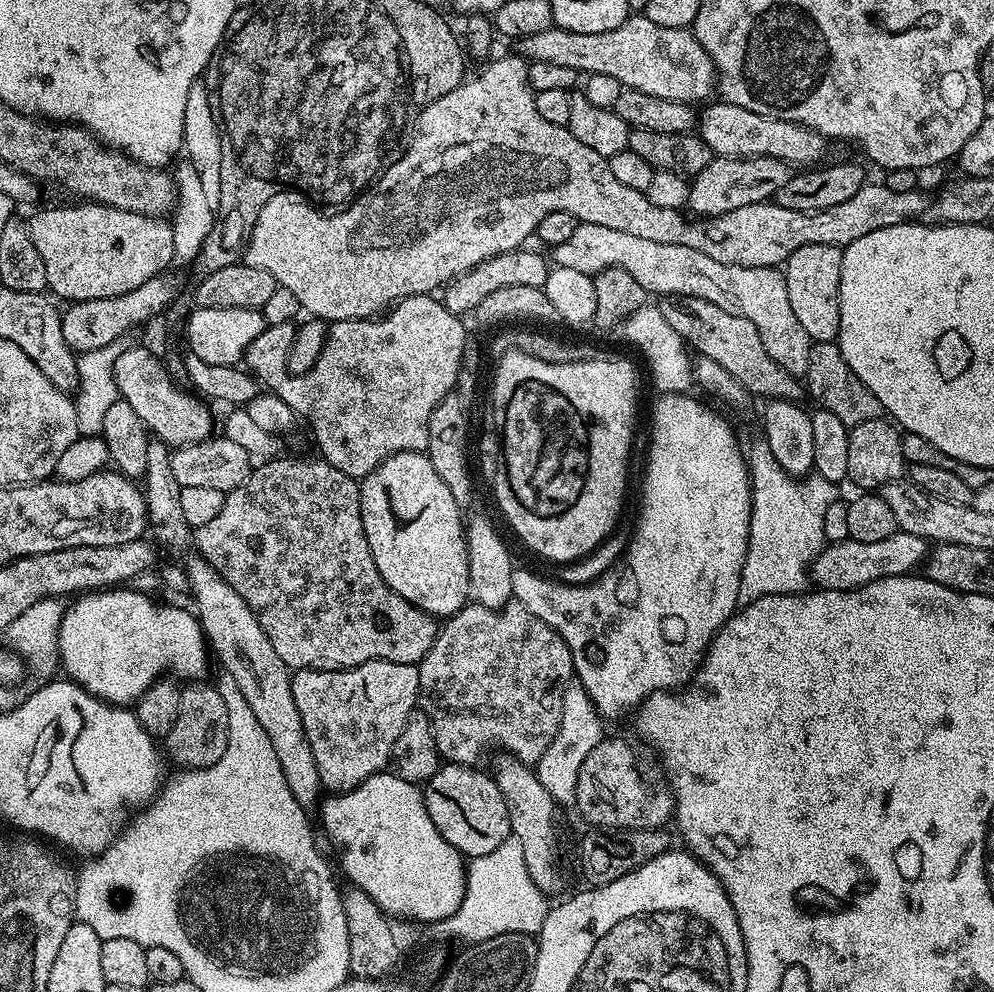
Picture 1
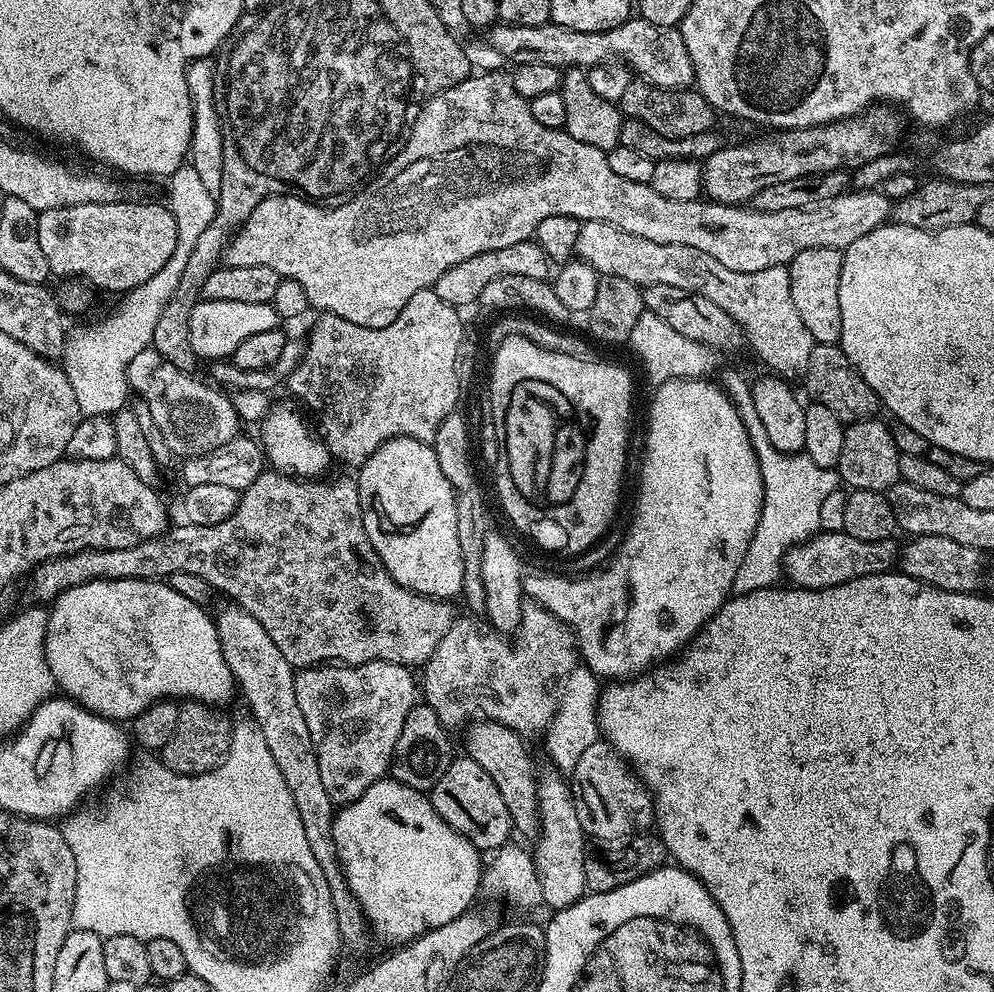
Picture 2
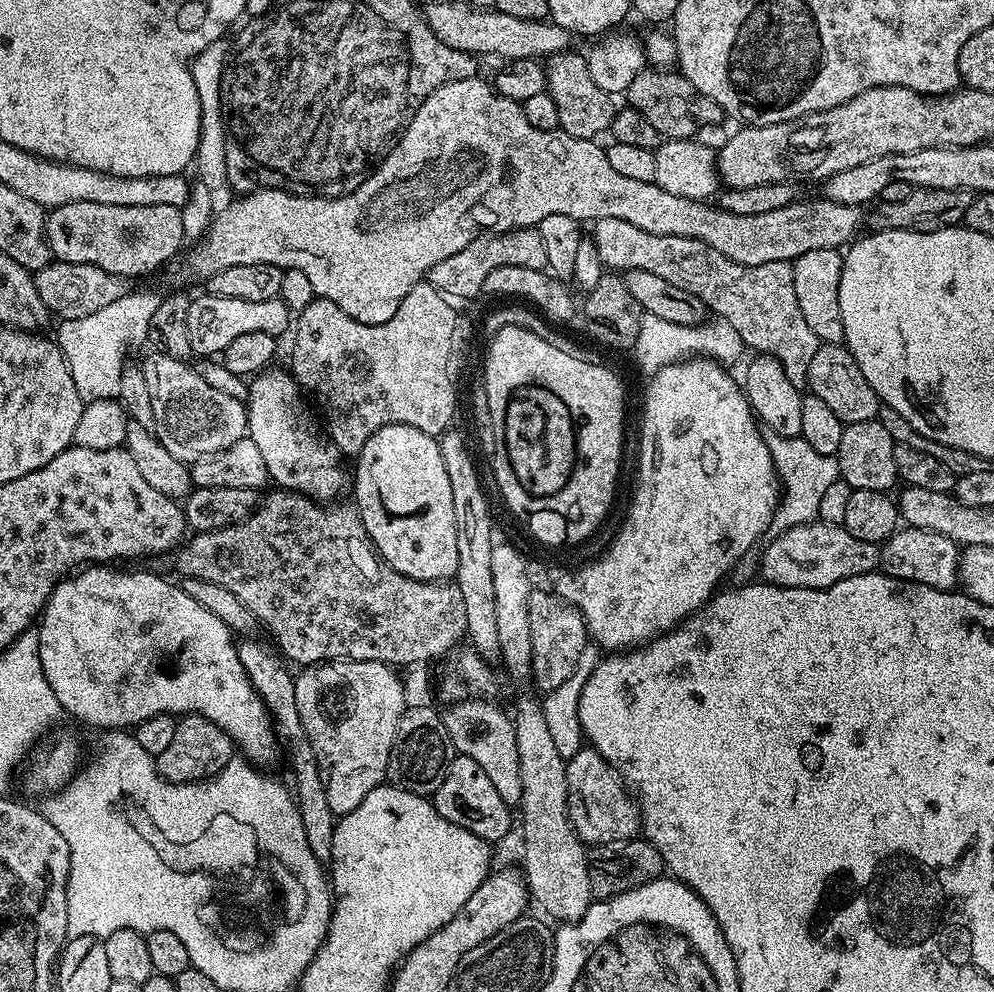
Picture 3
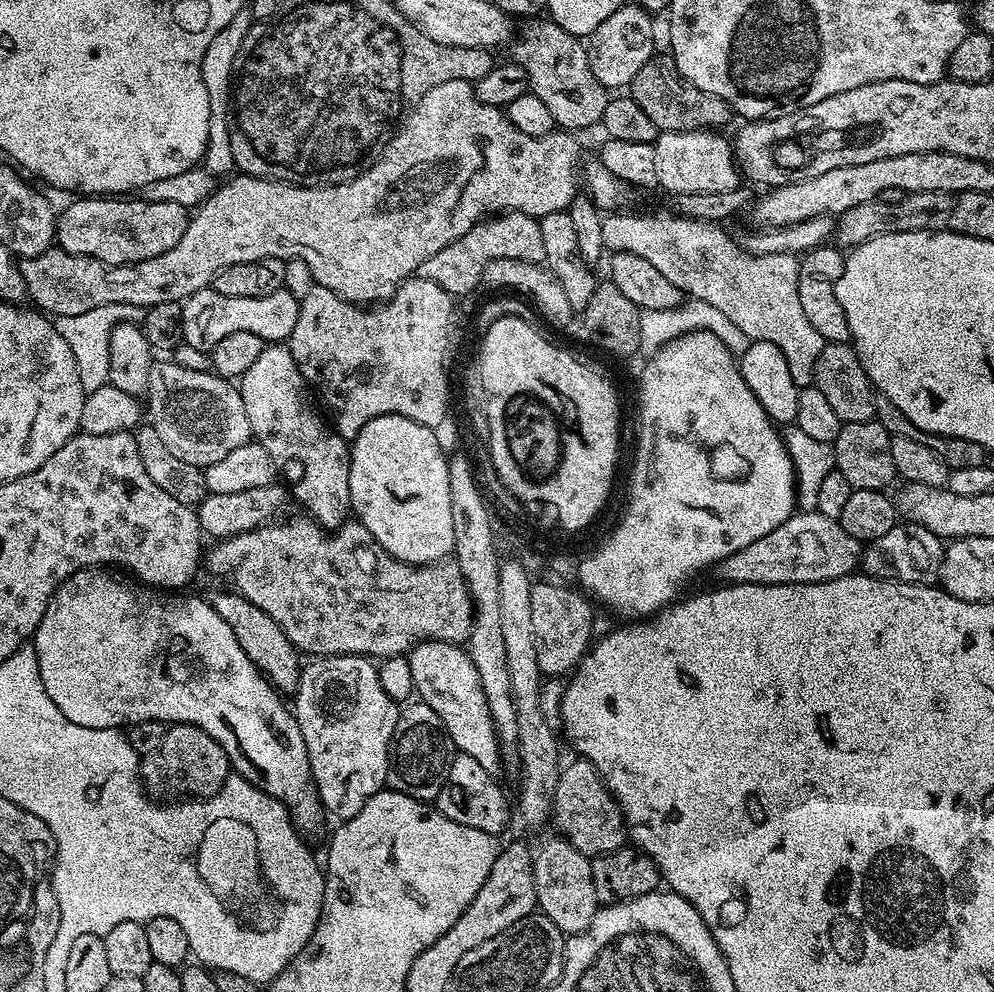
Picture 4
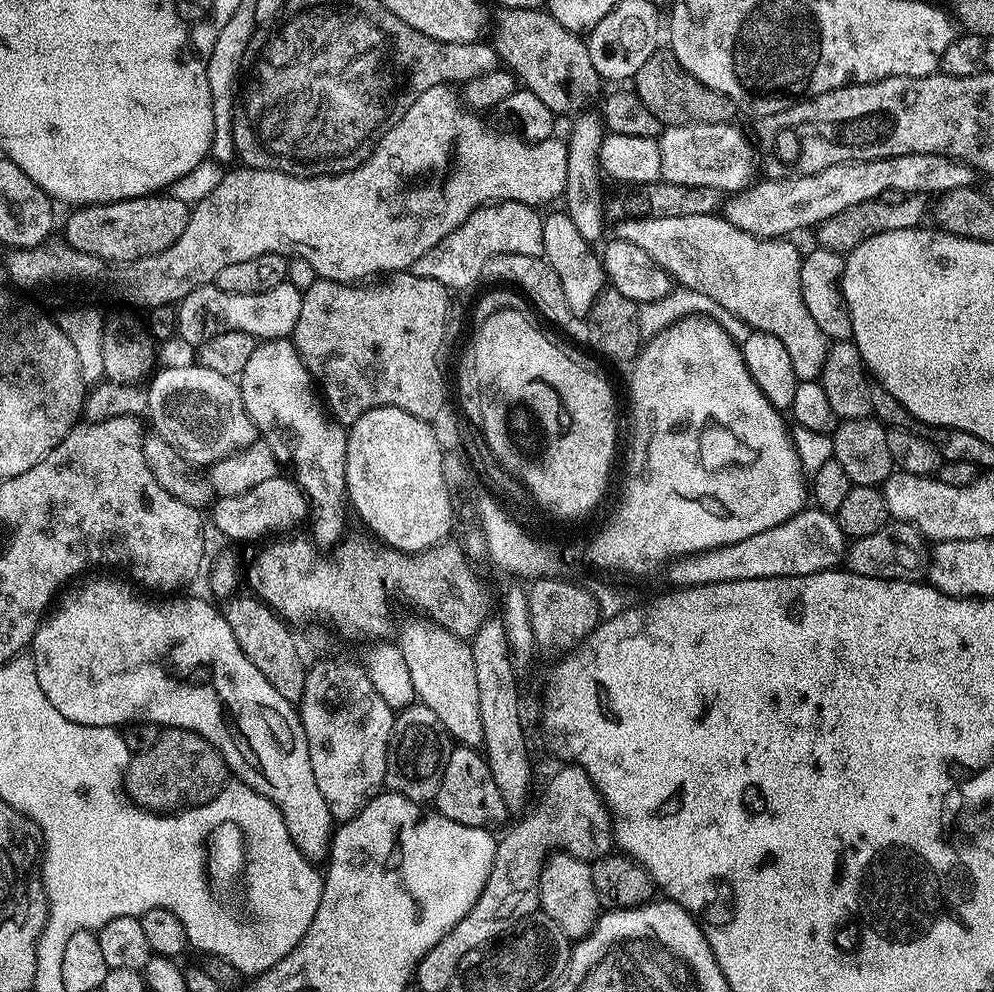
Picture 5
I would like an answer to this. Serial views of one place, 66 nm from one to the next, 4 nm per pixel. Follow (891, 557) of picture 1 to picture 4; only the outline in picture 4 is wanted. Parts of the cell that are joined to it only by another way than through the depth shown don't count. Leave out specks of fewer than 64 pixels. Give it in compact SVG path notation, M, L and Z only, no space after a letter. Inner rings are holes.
M800 510L782 522L782 526L770 530L770 534L758 538L758 542L750 542L750 546L721 560L718 571L721 581L730 584L813 584L853 575L857 571L861 555L861 541L850 538L850 534L842 530L839 520L826 518L815 510Z

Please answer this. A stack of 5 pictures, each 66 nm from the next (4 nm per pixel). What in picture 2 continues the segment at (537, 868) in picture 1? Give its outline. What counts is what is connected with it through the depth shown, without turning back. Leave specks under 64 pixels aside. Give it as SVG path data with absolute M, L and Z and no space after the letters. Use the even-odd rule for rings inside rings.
M493 720L473 722L467 725L464 734L463 751L471 760L478 762L478 766L490 774L494 786L498 786L498 794L502 794L502 802L506 802L506 810L510 810L513 829L529 838L535 837L540 831L540 807L536 789L538 774L532 766L532 756L524 745L527 743L516 732Z

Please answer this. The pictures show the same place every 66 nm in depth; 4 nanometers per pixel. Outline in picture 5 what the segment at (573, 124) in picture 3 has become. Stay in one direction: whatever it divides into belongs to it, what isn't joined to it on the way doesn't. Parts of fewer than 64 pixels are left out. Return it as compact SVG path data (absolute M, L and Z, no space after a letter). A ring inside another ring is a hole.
M496 8L496 21L491 21L492 37L490 43L500 55L507 71L527 91L538 94L546 106L557 114L580 108L596 91L602 87L600 76L590 62L587 43L577 33L566 30L546 10L510 10Z

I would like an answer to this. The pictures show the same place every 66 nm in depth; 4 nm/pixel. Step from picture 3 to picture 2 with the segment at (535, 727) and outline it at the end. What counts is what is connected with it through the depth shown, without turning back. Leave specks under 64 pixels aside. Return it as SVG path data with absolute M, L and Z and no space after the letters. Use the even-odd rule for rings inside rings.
M541 771L536 777L540 831L534 840L534 863L538 882L542 886L543 903L549 904L549 909L559 910L568 908L586 894L586 837L582 830L582 822L578 822L578 810L574 810L571 783L555 771L547 771Z

